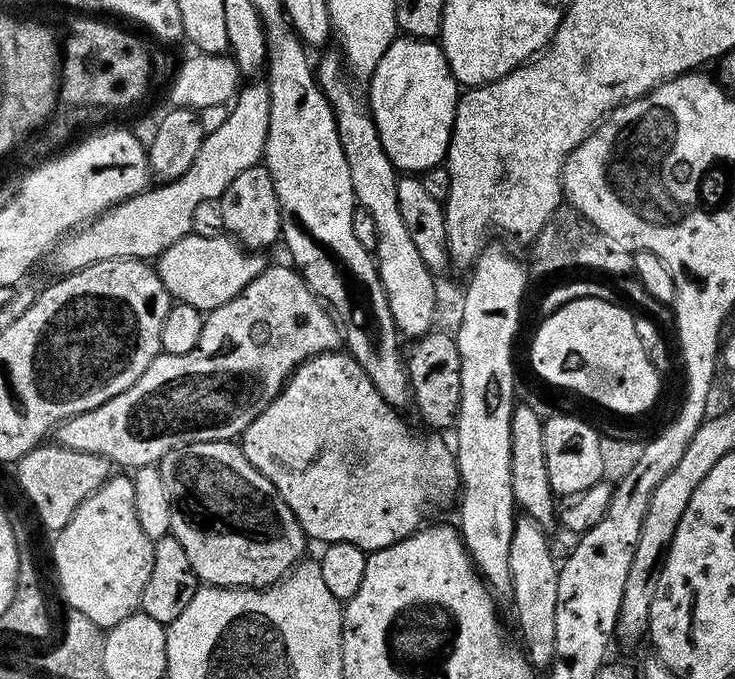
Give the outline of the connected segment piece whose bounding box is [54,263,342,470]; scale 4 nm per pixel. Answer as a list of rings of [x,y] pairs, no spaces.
[[[276,264],[273,268],[272,265],[265,267],[264,272],[258,274],[258,278],[251,280],[238,295],[230,298],[230,302],[226,302],[222,306],[218,306],[213,312],[207,313],[202,326],[202,338],[198,338],[198,346],[194,346],[194,350],[190,350],[190,354],[161,354],[156,356],[154,362],[150,362],[150,366],[146,366],[146,370],[140,375],[138,382],[134,382],[134,386],[122,390],[122,394],[110,398],[110,402],[106,402],[94,410],[63,420],[54,432],[58,443],[70,450],[82,450],[90,454],[104,456],[113,465],[125,464],[129,468],[128,470],[135,470],[144,468],[148,464],[156,464],[171,448],[177,448],[183,444],[214,442],[215,440],[235,441],[248,429],[250,422],[254,422],[254,418],[258,418],[258,414],[262,414],[262,410],[266,410],[266,406],[270,406],[270,402],[284,389],[284,384],[292,377],[299,364],[305,364],[312,356],[320,356],[323,352],[339,349],[342,344],[342,333],[339,327],[334,326],[333,313],[325,307],[317,293],[308,289],[308,283],[302,279],[295,267],[285,264]]]

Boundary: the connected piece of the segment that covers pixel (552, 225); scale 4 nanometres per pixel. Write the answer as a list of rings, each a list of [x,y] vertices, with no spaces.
[[[571,206],[556,209],[556,213],[548,220],[548,225],[536,235],[531,248],[530,268],[540,276],[546,275],[547,272],[560,272],[563,268],[597,268],[600,272],[633,271],[633,253],[618,246],[614,238],[602,234],[602,230],[594,226],[594,222],[587,220],[581,212]]]

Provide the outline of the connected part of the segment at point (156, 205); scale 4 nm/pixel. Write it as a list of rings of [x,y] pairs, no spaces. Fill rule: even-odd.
[[[245,83],[231,105],[232,113],[213,132],[211,129],[205,135],[198,158],[194,158],[190,170],[176,180],[156,186],[160,188],[149,187],[137,196],[114,205],[95,220],[65,236],[50,256],[57,273],[76,272],[99,260],[139,258],[148,262],[174,246],[174,242],[183,236],[189,235],[193,231],[192,219],[196,211],[207,200],[219,201],[234,178],[242,174],[242,170],[255,168],[263,161],[266,134],[270,126],[270,100],[267,83]]]

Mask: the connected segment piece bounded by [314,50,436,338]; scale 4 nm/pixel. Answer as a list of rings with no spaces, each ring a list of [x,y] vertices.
[[[325,51],[320,64],[315,65],[316,79],[320,82],[321,90],[326,94],[330,106],[336,115],[336,129],[338,138],[342,142],[342,150],[346,154],[346,162],[350,166],[350,182],[354,182],[354,194],[359,207],[367,208],[368,213],[374,218],[374,228],[378,230],[378,242],[374,249],[376,269],[380,275],[382,286],[386,290],[386,298],[390,306],[390,314],[396,323],[397,333],[408,338],[425,336],[433,327],[432,319],[436,316],[436,284],[434,273],[422,262],[422,254],[414,247],[410,234],[406,231],[406,222],[402,219],[402,210],[398,210],[398,169],[390,162],[386,150],[382,150],[380,132],[370,111],[370,105],[363,95],[356,93],[356,88],[351,84],[349,73],[346,71],[343,55],[339,51]]]

